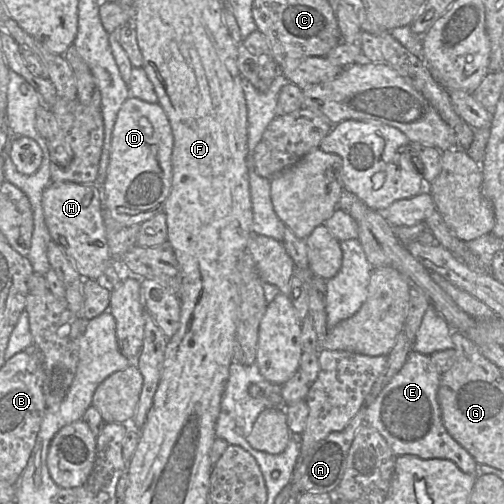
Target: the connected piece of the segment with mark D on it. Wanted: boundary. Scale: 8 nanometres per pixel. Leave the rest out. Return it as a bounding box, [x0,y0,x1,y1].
[102,96,173,226]

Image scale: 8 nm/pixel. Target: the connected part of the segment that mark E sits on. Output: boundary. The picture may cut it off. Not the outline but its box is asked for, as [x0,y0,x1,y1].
[364,350,477,476]

